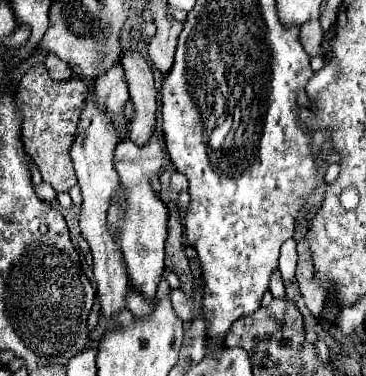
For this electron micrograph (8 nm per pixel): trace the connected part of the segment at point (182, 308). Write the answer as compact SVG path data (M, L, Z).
M175 289L175 291L171 291L171 303L173 303L175 313L177 313L185 323L193 321L193 311L195 311L195 299L193 299L193 297L189 297L189 295L185 295L183 291Z

